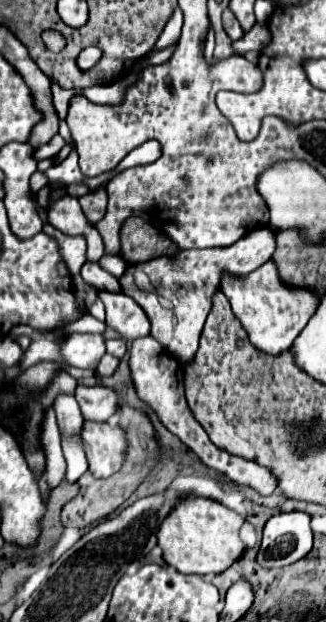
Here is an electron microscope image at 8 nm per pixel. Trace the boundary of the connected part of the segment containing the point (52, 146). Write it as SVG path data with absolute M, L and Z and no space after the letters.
M55 134L47 144L43 144L43 146L39 146L39 148L35 148L35 158L37 160L43 160L43 158L51 158L51 156L55 156L55 154L59 154L59 150L65 146L65 140L61 140L61 136L59 134Z

